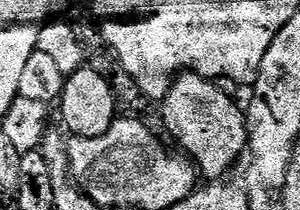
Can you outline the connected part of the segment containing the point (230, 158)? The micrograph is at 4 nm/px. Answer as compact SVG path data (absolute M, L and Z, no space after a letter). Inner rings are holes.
M191 73L177 74L172 88L159 104L164 127L172 134L179 150L192 160L205 180L220 181L235 168L248 150L248 121L246 111L220 88L219 82L203 79Z

